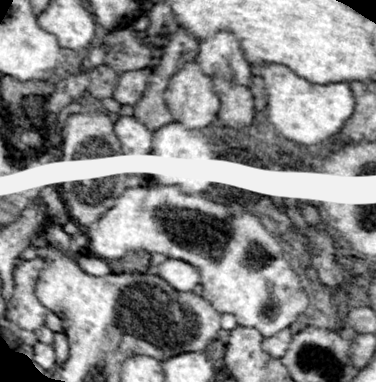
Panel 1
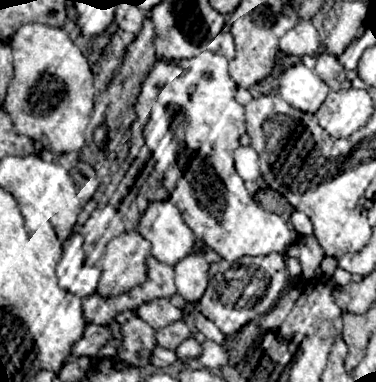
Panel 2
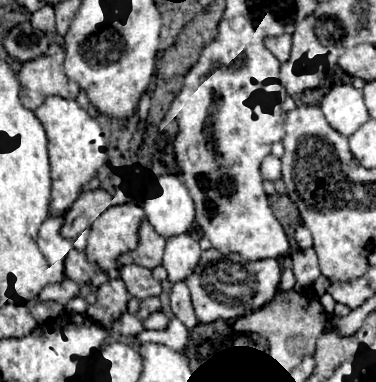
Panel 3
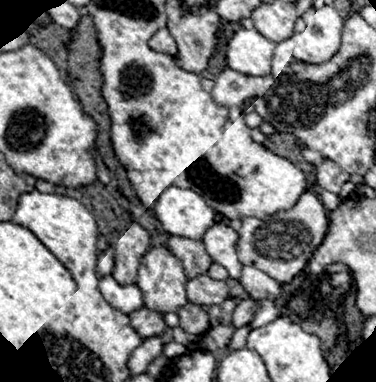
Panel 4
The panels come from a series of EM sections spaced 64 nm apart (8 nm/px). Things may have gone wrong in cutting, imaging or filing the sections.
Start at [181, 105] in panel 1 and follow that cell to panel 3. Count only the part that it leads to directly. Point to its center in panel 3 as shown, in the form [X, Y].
[116, 232]

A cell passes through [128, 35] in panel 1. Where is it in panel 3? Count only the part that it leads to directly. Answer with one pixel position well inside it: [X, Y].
[113, 297]

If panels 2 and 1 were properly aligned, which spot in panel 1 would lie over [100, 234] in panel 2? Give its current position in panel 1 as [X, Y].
[231, 93]

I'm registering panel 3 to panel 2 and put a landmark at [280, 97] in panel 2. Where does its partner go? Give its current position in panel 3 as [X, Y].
[322, 115]

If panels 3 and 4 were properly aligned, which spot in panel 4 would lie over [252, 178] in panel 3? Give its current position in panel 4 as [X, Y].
[239, 142]

